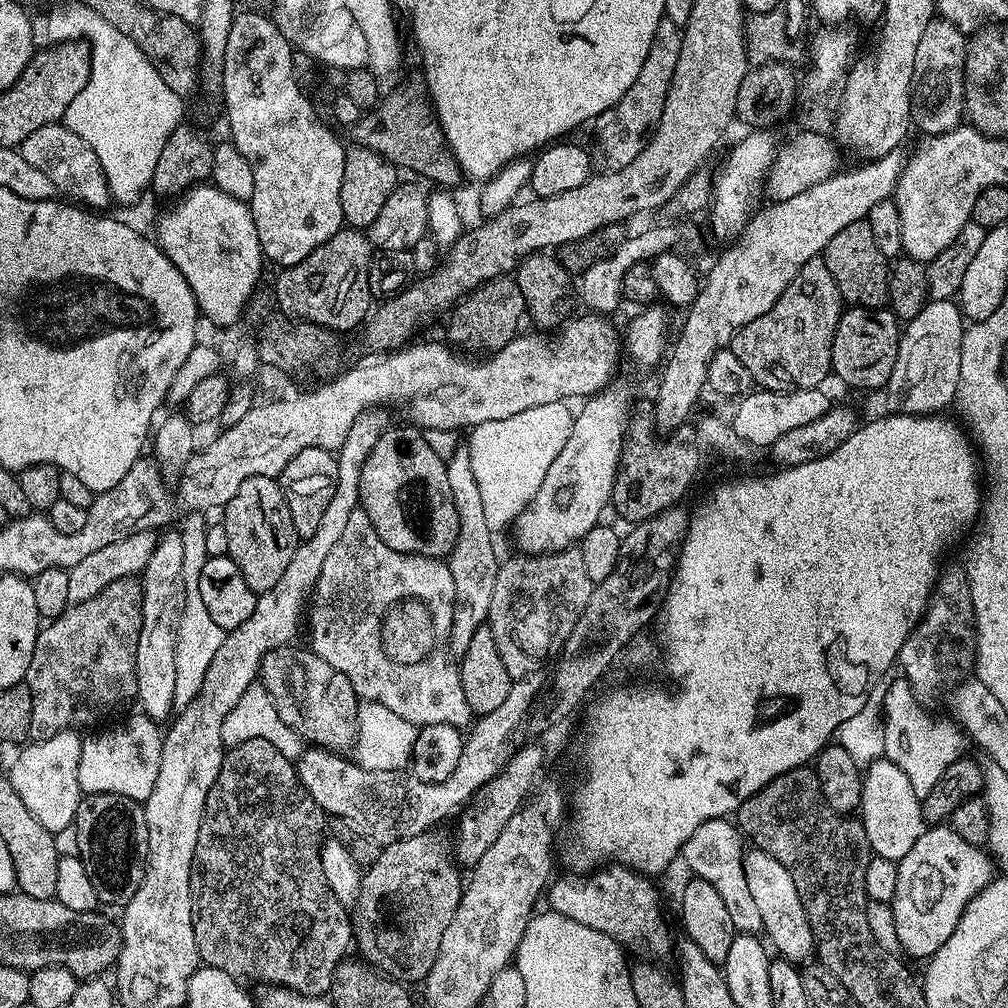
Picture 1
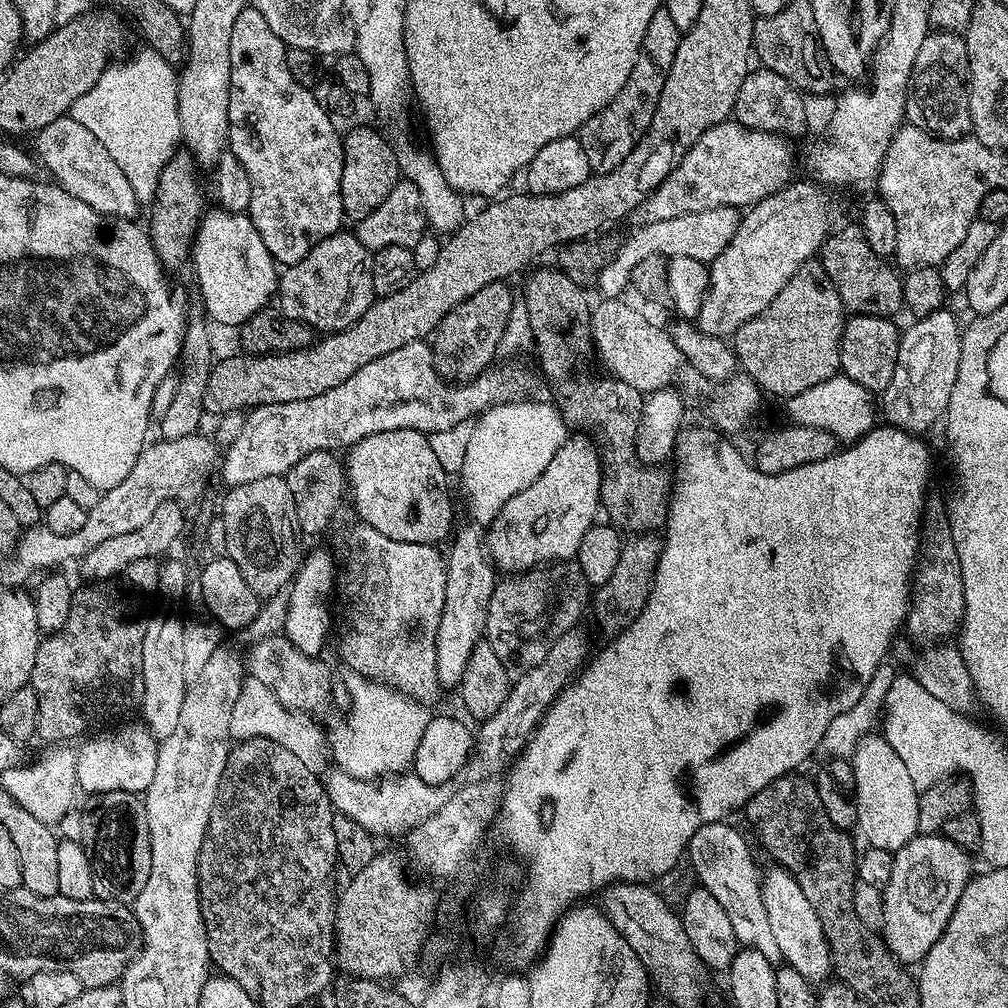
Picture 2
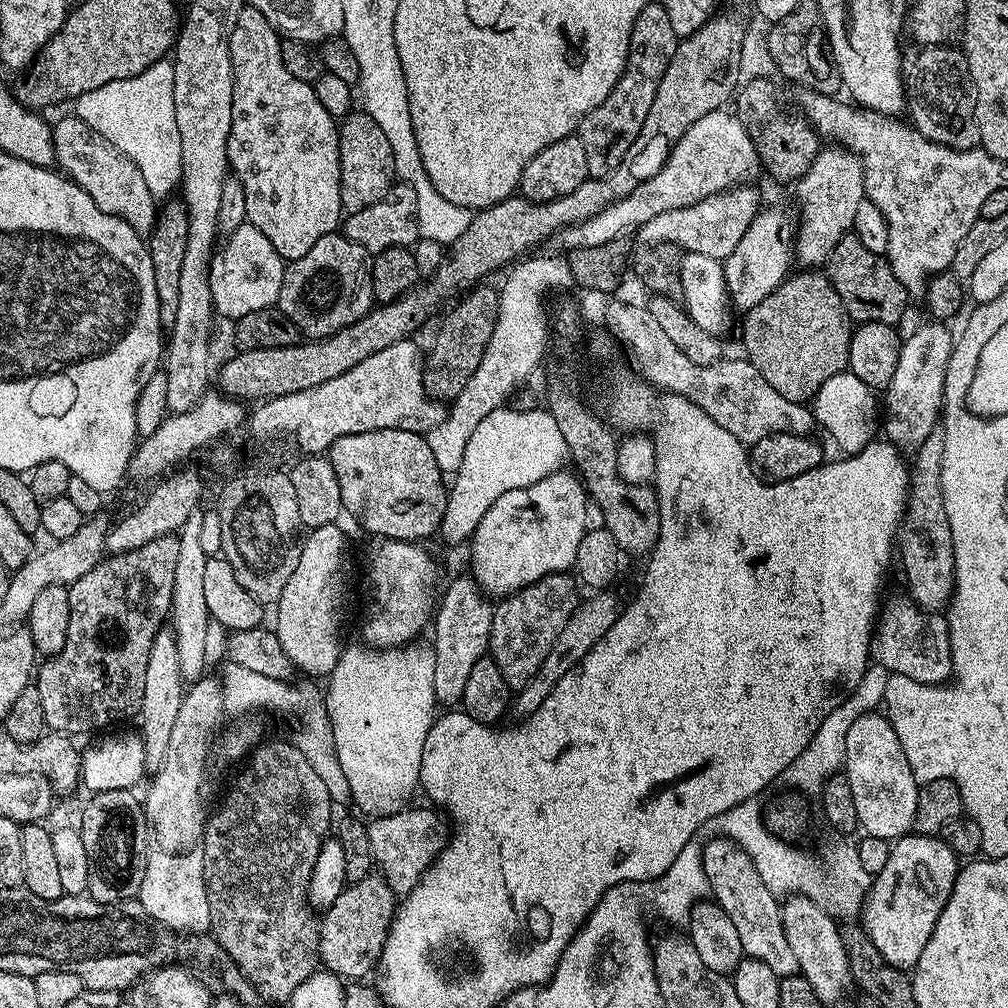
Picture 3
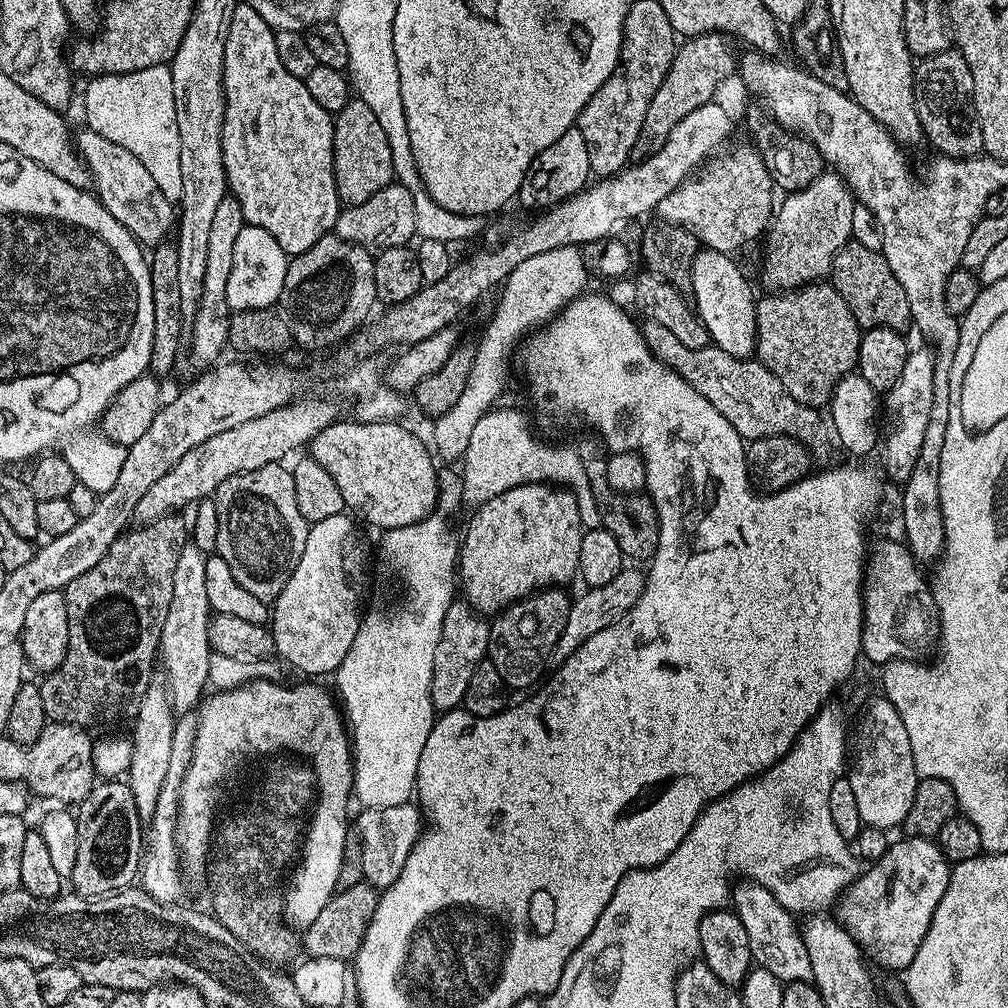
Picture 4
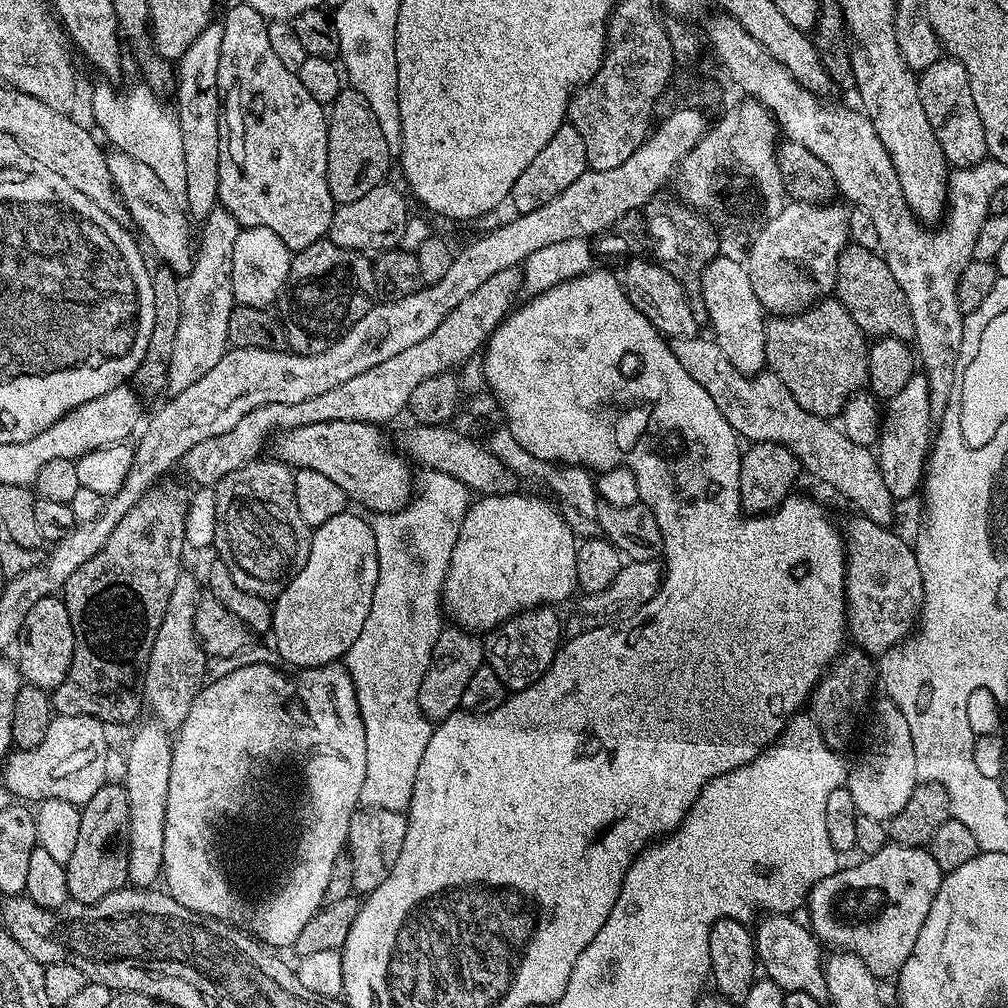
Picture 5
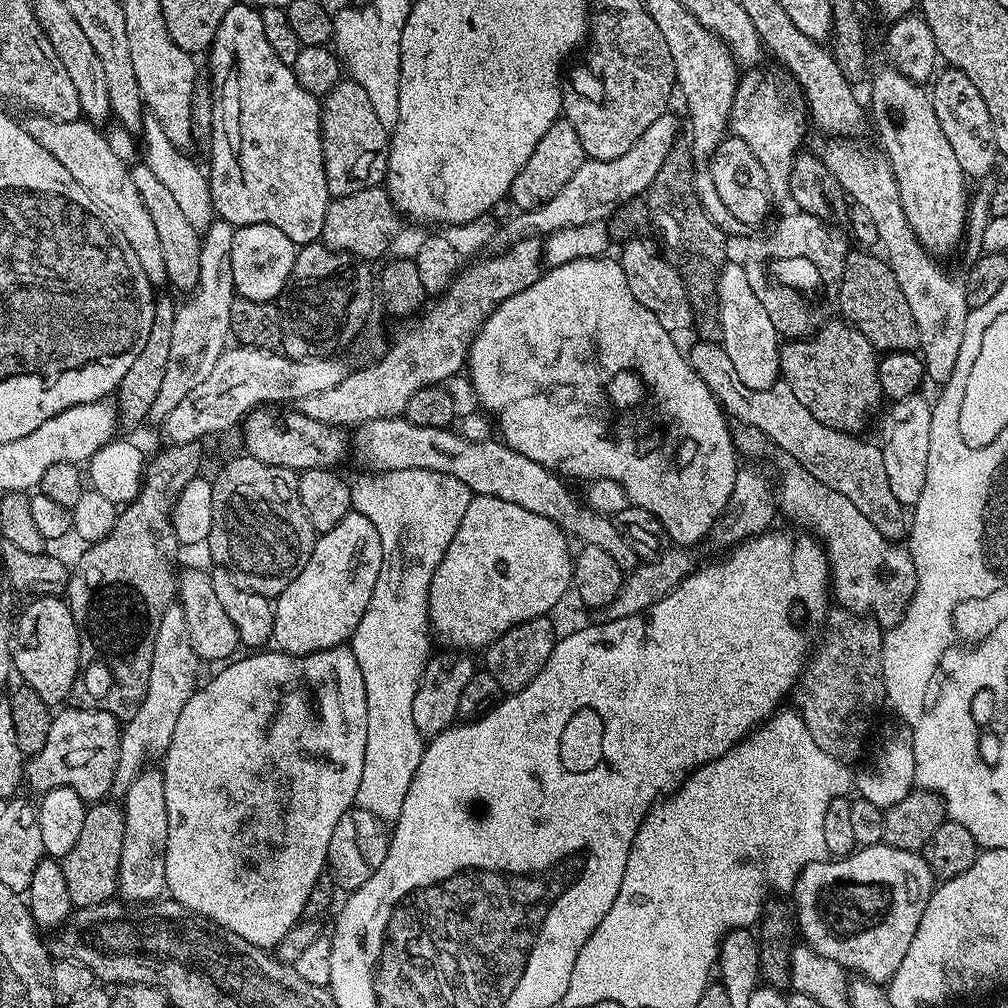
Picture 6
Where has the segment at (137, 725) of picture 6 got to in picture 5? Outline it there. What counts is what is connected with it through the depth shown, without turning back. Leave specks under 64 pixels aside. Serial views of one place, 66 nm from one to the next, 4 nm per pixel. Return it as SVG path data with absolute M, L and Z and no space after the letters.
M188 570L181 571L174 591L166 604L165 617L154 638L154 647L150 654L144 675L144 699L148 710L155 715L155 721L170 732L179 731L186 715L190 712L194 698L203 688L207 677L207 659L194 630L194 616L202 595L200 586L194 575Z

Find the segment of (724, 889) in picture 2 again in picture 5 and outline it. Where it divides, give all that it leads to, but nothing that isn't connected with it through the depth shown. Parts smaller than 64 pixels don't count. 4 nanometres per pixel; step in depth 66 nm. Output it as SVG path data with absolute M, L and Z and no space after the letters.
M771 913L761 918L764 919L757 928L754 928L753 940L757 961L767 979L772 980L784 992L809 994L821 1004L825 1003L828 1000L828 987L823 967L824 960L822 955L820 956L822 946L811 929L788 914Z

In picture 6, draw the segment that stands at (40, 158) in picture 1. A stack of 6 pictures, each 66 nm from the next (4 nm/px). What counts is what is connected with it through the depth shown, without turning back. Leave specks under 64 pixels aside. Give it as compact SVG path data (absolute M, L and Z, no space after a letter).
M143 162L137 163L137 168L131 169L134 178L134 186L138 186L138 194L150 210L150 218L154 221L154 230L158 230L158 242L162 242L162 258L166 258L166 272L168 279L174 285L184 291L184 294L191 293L198 282L198 264L200 258L201 233L196 231L194 226L190 226L189 220L182 215L182 209L178 206L178 201L161 180L154 175L154 170L150 170Z

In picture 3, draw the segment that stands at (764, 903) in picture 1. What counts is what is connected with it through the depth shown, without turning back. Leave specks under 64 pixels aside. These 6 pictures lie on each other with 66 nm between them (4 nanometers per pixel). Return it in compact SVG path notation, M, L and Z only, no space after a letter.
M793 894L783 901L781 907L781 920L786 939L794 950L797 959L799 975L814 986L814 994L826 1006L843 1001L849 995L848 987L853 987L852 967L844 949L844 940L841 929L838 930L833 915L826 912L810 898Z

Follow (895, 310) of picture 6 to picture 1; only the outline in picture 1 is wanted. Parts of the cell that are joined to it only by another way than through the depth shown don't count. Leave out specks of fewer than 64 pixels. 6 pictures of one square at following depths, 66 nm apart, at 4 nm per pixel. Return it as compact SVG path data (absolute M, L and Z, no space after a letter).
M867 219L850 222L846 230L838 230L838 234L830 238L822 255L826 262L826 270L830 270L830 278L834 278L841 301L845 305L858 308L883 308L888 304L890 260L874 243L874 233L871 232Z

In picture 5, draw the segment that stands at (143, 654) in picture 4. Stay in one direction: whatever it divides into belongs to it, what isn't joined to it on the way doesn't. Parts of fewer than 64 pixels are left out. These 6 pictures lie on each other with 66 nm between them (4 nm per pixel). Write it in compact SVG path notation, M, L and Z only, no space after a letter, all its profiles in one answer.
M168 482L153 484L137 504L130 506L130 510L126 510L126 518L122 518L122 522L114 526L110 538L106 538L106 546L66 578L62 599L70 614L70 626L74 626L74 658L64 681L50 692L52 707L61 716L89 716L103 720L108 726L141 719L140 708L145 707L147 663L186 553L189 497L186 492L184 496L178 485L164 483Z

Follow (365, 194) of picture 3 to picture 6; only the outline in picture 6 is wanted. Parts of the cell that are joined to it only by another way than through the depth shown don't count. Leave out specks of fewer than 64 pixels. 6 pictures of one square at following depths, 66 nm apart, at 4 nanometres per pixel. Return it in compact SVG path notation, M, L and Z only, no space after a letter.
M341 78L334 86L334 90L330 90L330 94L323 97L320 110L320 133L329 197L358 194L358 190L375 188L385 183L388 174L390 132L382 126L378 114L374 114L374 105L371 104L370 97L366 95L366 90L362 90L362 86L358 86L358 82L354 82L351 78Z

